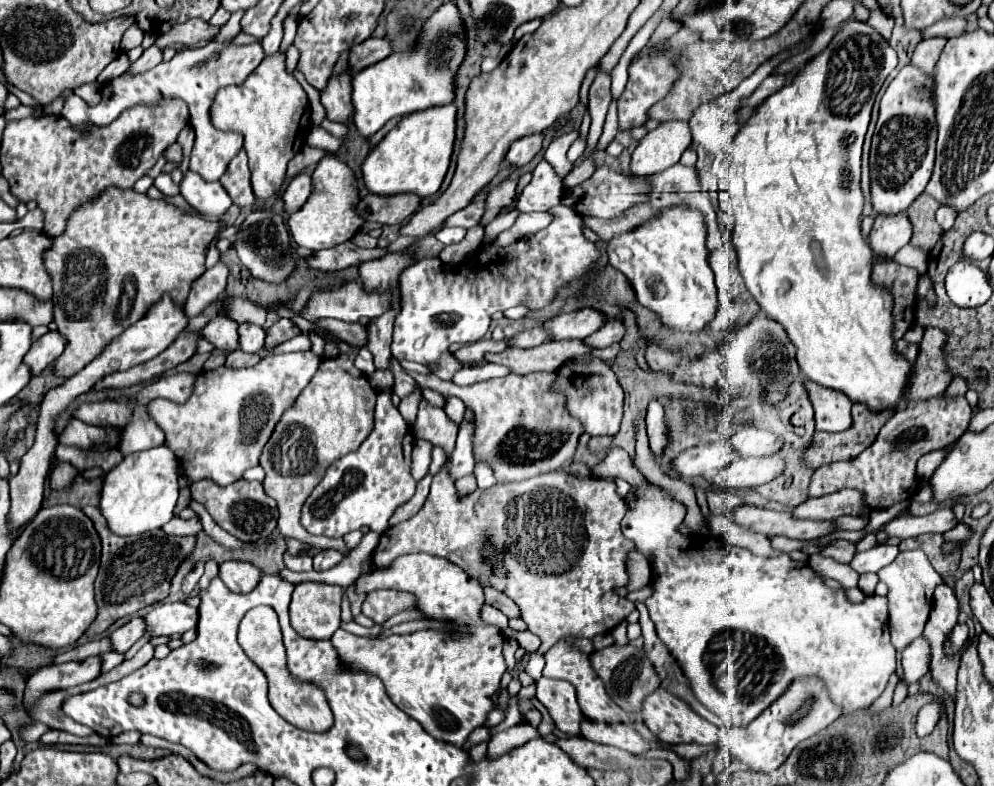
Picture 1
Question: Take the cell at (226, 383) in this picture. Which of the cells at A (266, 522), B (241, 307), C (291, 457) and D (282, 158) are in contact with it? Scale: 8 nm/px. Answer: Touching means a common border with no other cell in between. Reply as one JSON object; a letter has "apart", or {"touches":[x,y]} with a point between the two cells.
{"A":{"touches":[215,481]},"B":"apart","C":{"touches":[286,409]},"D":"apart"}

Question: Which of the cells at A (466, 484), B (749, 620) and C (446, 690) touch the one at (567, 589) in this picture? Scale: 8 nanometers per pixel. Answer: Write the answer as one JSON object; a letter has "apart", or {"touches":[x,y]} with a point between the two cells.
{"A":{"touches":[458,493]},"B":{"touches":[623,533]},"C":{"touches":[438,556]}}

